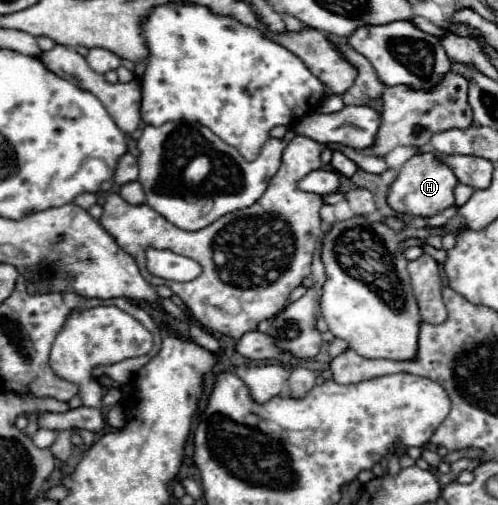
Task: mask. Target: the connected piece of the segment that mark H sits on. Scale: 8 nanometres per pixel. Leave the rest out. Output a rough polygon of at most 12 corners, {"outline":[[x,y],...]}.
{"outline":[[417,151],[389,185],[395,213],[433,217],[455,203],[455,173]]}

